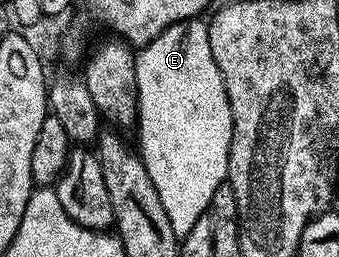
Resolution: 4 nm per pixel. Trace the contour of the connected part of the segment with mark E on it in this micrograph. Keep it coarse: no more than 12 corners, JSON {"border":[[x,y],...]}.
{"border":[[207,21],[138,50],[137,149],[182,239],[227,181]]}

